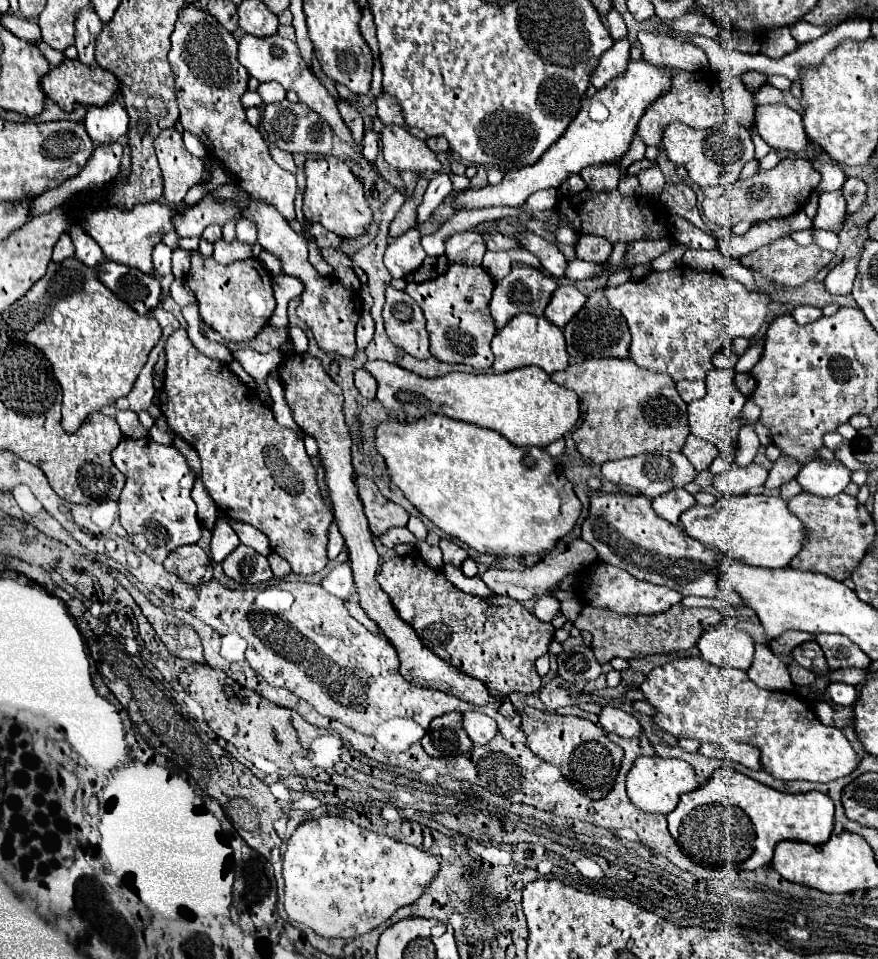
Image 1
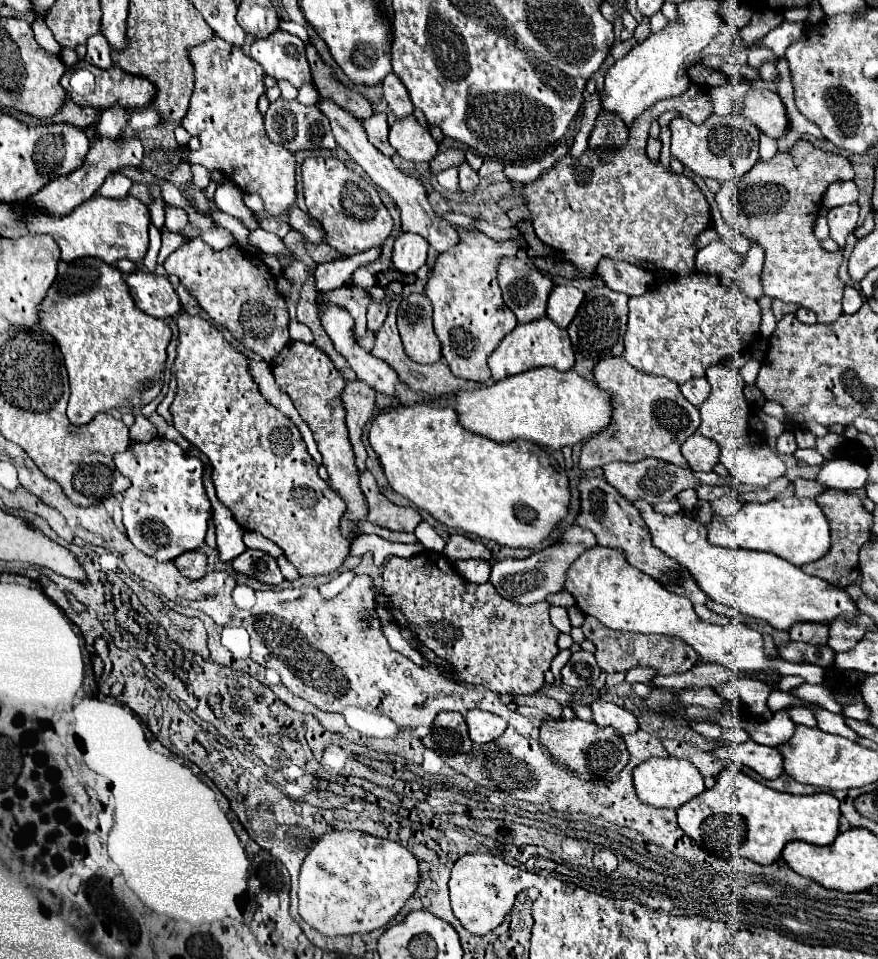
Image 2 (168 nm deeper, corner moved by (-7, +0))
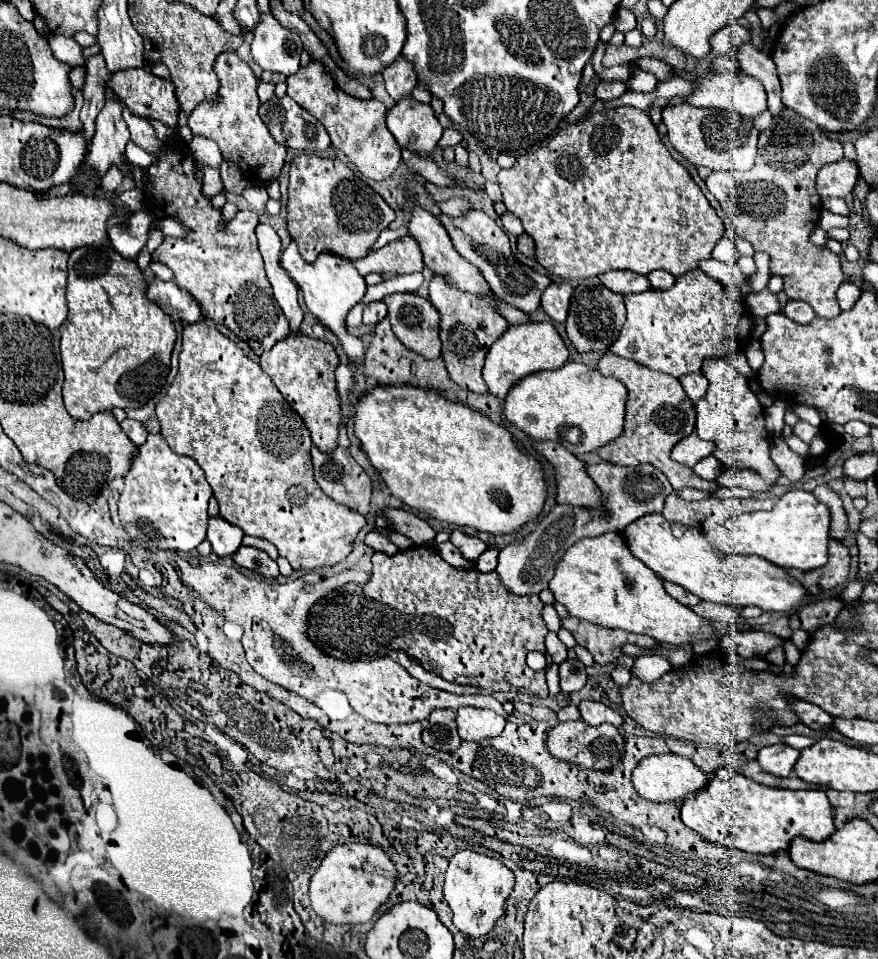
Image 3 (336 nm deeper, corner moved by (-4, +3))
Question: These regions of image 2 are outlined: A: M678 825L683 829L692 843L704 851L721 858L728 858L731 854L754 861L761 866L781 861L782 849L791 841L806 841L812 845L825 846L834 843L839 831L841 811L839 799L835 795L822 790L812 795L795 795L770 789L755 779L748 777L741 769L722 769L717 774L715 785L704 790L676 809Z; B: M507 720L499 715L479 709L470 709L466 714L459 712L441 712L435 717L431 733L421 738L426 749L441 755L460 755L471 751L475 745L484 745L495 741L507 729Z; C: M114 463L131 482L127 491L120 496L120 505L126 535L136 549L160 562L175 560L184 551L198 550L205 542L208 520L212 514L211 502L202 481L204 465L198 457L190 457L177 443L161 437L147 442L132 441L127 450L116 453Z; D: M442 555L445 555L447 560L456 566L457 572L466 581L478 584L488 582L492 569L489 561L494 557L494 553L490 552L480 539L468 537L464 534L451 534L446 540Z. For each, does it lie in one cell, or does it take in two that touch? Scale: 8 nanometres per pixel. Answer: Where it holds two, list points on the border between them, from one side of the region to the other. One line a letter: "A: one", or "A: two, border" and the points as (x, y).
A: one
B: two, border (464, 714), (463, 717), (468, 735), (474, 745)
C: one
D: two, border (488, 562), (480, 558), (467, 558), (458, 560), (455, 564)

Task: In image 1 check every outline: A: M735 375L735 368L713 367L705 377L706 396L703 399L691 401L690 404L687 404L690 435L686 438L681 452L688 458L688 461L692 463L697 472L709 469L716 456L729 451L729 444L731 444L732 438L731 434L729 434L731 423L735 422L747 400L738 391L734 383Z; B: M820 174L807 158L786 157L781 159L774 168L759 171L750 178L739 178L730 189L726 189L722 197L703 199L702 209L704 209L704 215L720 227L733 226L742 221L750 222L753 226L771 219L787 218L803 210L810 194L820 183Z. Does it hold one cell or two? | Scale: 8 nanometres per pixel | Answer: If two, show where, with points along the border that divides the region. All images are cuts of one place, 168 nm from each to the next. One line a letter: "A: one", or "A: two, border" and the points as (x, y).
A: two, border (690, 434), (708, 440), (720, 452)
B: one

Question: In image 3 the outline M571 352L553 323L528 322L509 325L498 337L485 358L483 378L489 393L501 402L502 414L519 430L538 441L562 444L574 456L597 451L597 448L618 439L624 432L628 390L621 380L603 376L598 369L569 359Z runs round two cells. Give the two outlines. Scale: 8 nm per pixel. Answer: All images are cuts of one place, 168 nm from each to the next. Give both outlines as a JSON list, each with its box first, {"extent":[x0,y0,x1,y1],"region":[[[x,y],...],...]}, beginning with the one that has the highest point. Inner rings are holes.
[{"extent":[483,321,571,403],"region":[[[538,321],[509,325],[506,332],[503,332],[488,349],[483,366],[483,378],[488,385],[489,393],[504,403],[508,391],[522,378],[541,370],[561,368],[568,362],[570,355],[571,352],[553,323]]]},{"extent":[501,359,628,457],"region":[[[569,359],[561,368],[541,370],[522,378],[508,391],[508,397],[501,406],[505,418],[530,439],[560,443],[568,452],[579,457],[586,452],[595,452],[621,436],[625,428],[627,399],[628,390],[621,380],[603,376],[598,369]]]}]

